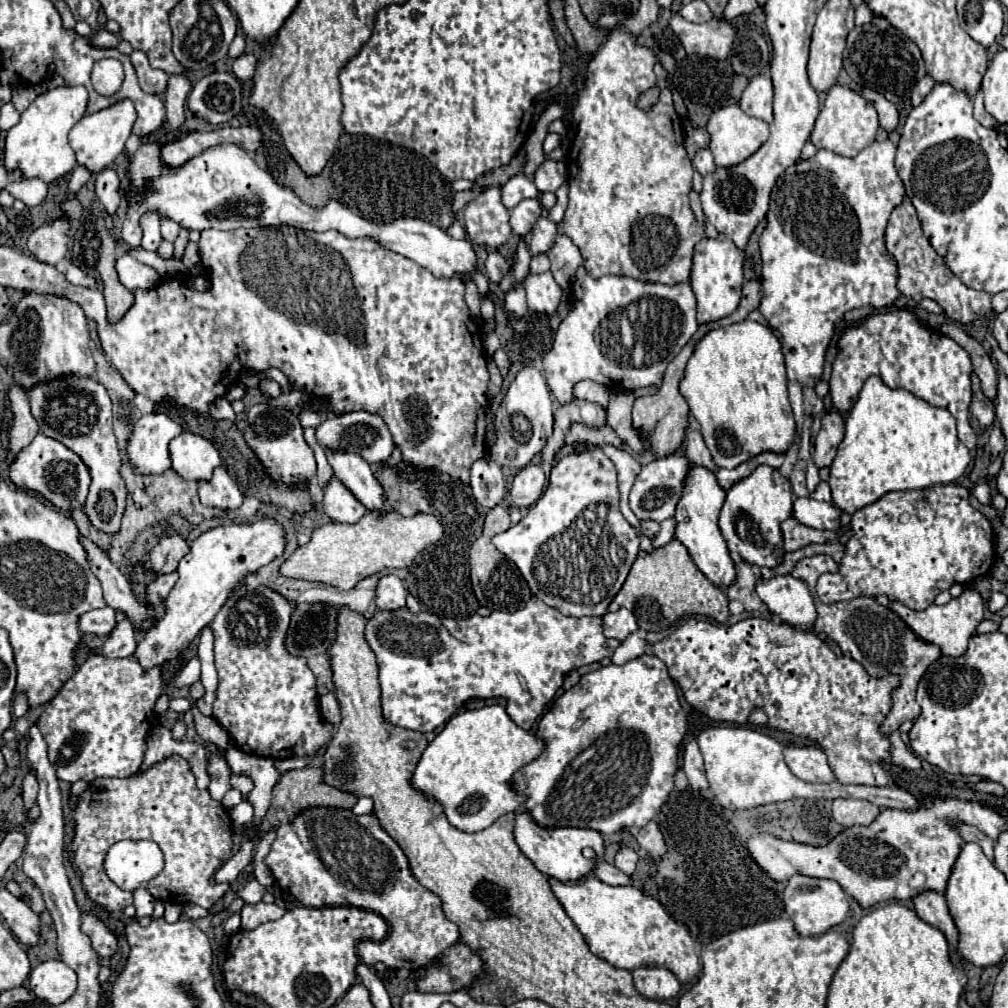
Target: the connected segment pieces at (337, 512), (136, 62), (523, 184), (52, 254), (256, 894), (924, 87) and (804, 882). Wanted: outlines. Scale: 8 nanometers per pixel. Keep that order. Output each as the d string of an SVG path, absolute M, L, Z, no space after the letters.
M331 478L331 482L327 484L323 508L331 516L331 520L347 522L347 524L359 522L359 518L367 512L367 508L353 496L351 490L343 486L339 478Z
M133 50L131 54L131 62L137 70L137 76L139 76L139 82L141 82L141 88L149 94L161 94L165 88L167 88L167 78L169 74L163 72L163 70L157 70L149 64L149 58L145 52L141 50Z
M517 174L507 184L501 186L501 194L503 194L503 204L511 210L525 198L537 198L539 190L533 184L533 180L529 180L525 174Z
M55 220L49 224L43 224L41 228L33 230L33 234L27 238L27 250L45 264L57 264L67 254L67 220Z
M249 882L249 884L243 886L241 890L237 890L235 894L237 894L239 898L243 898L245 904L255 904L255 902L261 900L261 896L265 894L265 890L267 890L267 888L263 888L259 882Z
M925 74L925 76L917 82L917 86L913 88L911 104L913 104L913 106L919 106L919 104L923 102L923 98L933 90L933 86L935 86L935 80L933 80L929 74Z
M795 874L789 878L785 892L783 892L785 912L791 918L795 932L801 936L819 936L831 930L833 926L841 924L849 914L849 902L843 888L833 880L821 880L811 876Z

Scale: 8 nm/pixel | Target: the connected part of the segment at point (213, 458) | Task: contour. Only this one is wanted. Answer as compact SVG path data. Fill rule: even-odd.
M183 432L169 444L173 470L181 474L181 478L189 480L209 480L213 470L221 466L219 450L215 444L199 434Z

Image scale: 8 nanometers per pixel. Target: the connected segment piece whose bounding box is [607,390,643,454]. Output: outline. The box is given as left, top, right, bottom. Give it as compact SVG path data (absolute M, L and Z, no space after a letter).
M619 390L611 392L609 406L607 406L607 424L617 432L617 436L631 446L635 452L643 454L643 444L639 436L633 430L631 424L631 406L635 402L635 396L629 390Z

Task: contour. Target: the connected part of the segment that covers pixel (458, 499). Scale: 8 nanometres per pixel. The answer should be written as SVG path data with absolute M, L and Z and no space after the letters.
M383 462L377 464L375 478L383 486L385 500L393 510L405 516L413 516L415 512L435 514L445 528L445 536L441 538L441 542L437 542L437 546L425 548L417 556L417 562L413 562L413 566L409 568L409 576L405 578L409 594L413 594L421 602L421 608L425 612L431 612L439 618L467 618L475 614L479 602L469 582L467 560L471 540L481 534L487 510L475 502L469 484L463 484L449 474L437 470L421 470L405 462L399 462L395 466L387 466Z

